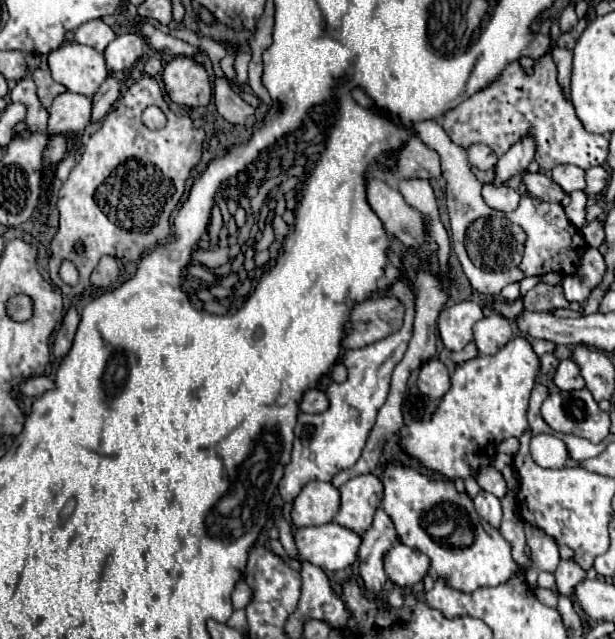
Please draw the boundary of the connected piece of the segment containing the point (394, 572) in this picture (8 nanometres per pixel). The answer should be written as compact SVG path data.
M397 544L385 556L385 572L393 584L411 588L427 576L429 556L417 548Z

